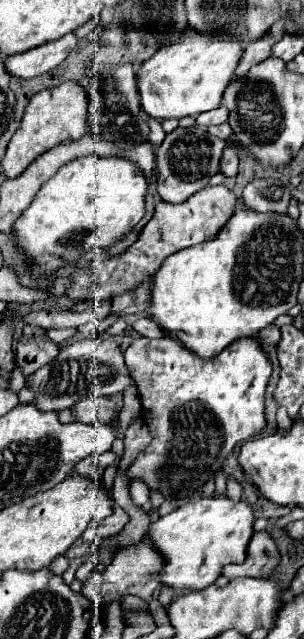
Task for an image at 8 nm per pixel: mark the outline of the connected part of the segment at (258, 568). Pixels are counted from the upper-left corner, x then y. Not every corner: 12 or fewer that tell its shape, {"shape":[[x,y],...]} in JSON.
{"shape":[[266,531],[250,539],[246,561],[226,565],[222,575],[264,579],[280,563]]}

